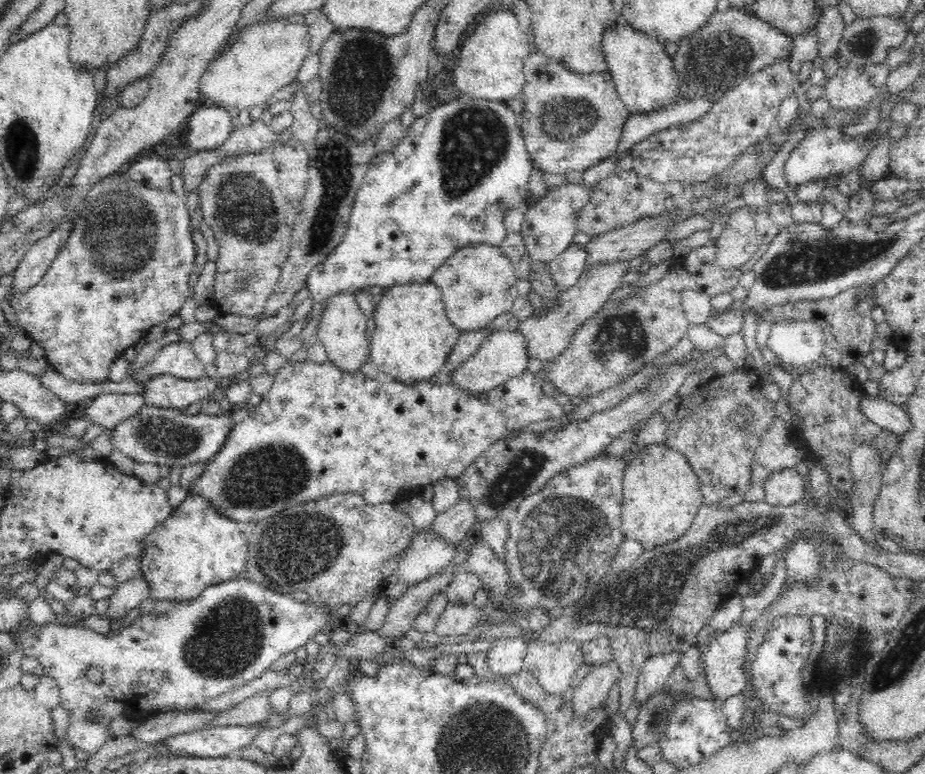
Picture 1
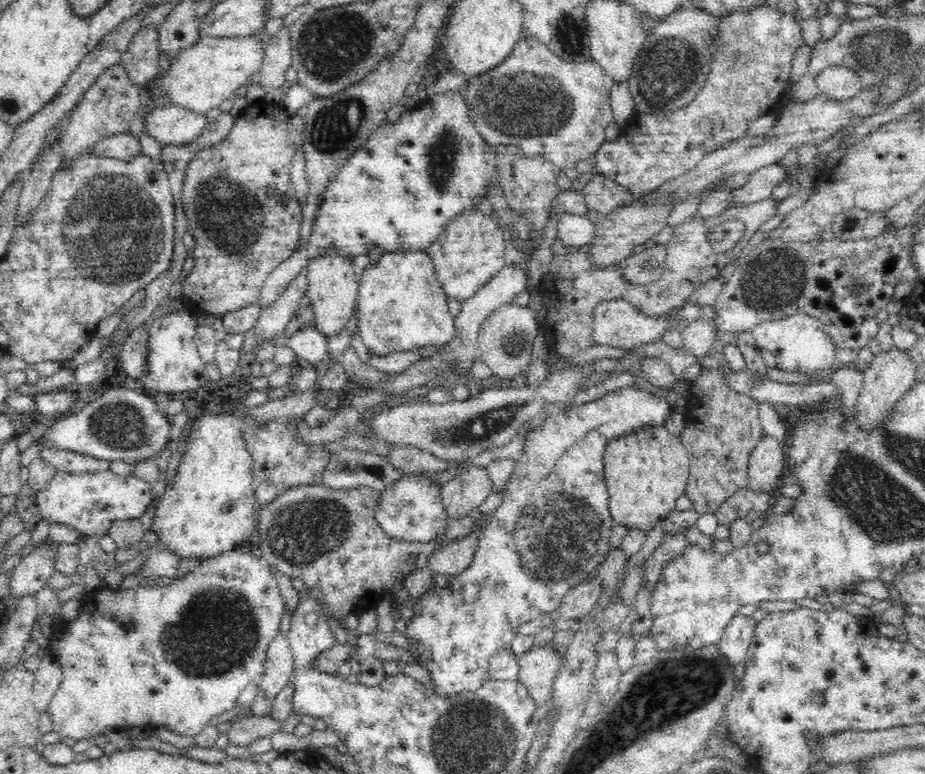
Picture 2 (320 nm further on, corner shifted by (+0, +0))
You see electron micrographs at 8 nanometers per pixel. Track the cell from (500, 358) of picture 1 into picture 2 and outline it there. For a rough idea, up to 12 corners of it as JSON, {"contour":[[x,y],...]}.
{"contour":[[503,304],[479,328],[480,360],[514,379],[530,364],[540,323]]}

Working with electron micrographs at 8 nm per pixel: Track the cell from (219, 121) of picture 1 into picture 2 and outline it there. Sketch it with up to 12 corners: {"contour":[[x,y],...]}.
{"contour":[[175,105],[156,108],[146,133],[162,145],[195,140],[207,116]]}

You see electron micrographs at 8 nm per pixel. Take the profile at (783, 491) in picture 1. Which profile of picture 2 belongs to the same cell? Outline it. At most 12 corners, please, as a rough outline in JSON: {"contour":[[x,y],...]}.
{"contour":[[762,435],[748,461],[748,484],[776,491],[785,444]]}

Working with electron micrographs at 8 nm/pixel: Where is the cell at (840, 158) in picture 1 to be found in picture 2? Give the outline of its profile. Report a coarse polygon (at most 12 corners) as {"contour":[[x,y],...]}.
{"contour":[[780,163],[750,174],[742,188],[729,190],[736,207],[770,198],[788,178]]}

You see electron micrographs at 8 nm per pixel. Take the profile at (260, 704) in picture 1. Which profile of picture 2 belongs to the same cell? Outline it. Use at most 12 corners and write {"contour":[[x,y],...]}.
{"contour":[[282,631],[269,642],[258,685],[273,701],[295,674]]}

